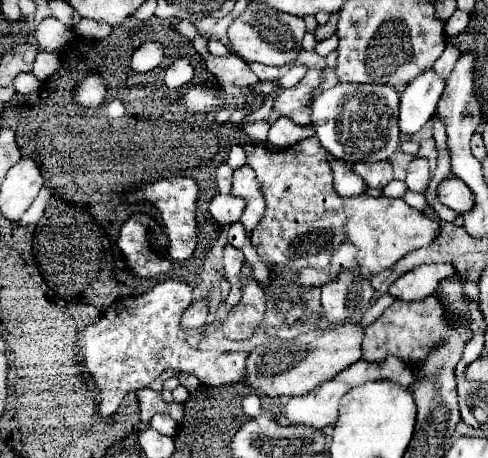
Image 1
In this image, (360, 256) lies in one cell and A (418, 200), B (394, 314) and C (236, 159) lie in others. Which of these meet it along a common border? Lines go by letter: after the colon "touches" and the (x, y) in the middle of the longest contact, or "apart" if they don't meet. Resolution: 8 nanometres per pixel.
A: touches (412, 206)
B: apart
C: touches (244, 155)

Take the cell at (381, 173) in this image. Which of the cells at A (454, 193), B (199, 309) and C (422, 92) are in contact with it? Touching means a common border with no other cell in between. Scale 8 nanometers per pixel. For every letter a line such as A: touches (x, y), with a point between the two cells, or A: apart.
A: apart
B: apart
C: apart

